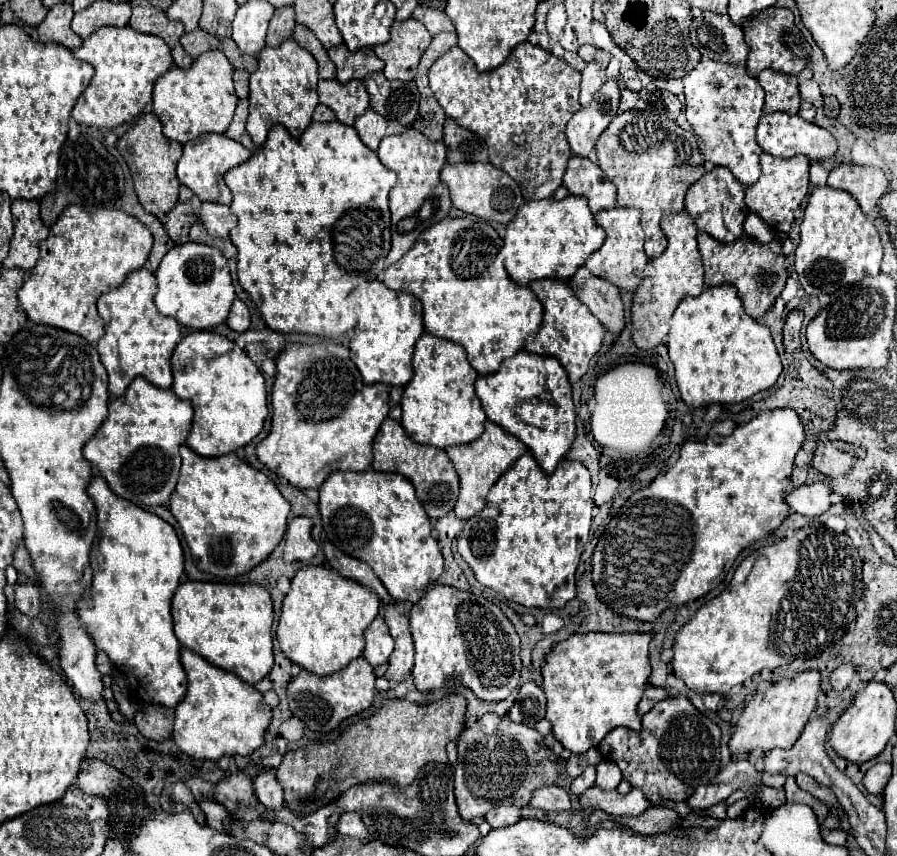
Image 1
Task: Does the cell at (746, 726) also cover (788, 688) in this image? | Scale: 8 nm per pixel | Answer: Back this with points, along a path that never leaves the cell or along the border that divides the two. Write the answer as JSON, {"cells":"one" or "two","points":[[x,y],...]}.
{"cells":"one","points":[[777,719]]}

